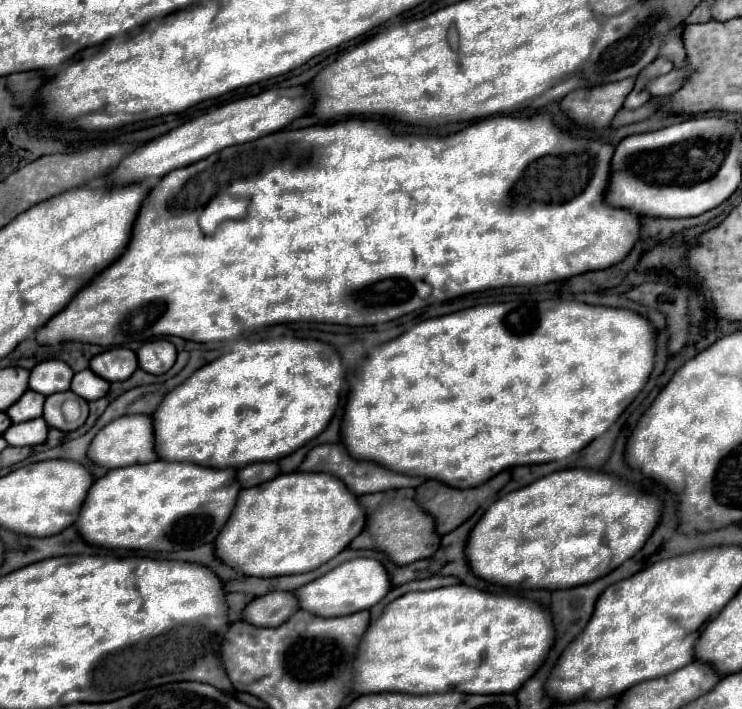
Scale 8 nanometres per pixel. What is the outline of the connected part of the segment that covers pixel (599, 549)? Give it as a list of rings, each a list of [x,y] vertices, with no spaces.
[[[589,469],[555,471],[491,503],[467,537],[465,559],[473,575],[499,587],[557,591],[587,585],[617,569],[645,545],[657,527],[659,509],[657,497],[607,473]]]

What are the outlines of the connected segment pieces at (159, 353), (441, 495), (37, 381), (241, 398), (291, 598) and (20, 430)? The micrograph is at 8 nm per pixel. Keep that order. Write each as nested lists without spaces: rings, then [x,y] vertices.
[[[155,339],[145,343],[139,351],[137,351],[137,359],[139,359],[139,367],[151,375],[163,375],[167,373],[173,363],[175,363],[177,351],[175,345],[165,341],[165,339]]]
[[[509,471],[499,473],[495,479],[489,479],[481,487],[465,489],[465,491],[459,491],[459,489],[453,489],[453,487],[447,487],[447,485],[441,485],[437,481],[425,481],[425,483],[421,483],[415,489],[415,501],[417,501],[417,505],[421,505],[421,509],[427,515],[431,515],[435,519],[435,523],[437,523],[437,535],[445,535],[445,533],[453,531],[455,527],[459,527],[467,517],[471,517],[487,499],[491,499],[493,495],[497,495],[507,481],[509,481]]]
[[[49,359],[31,369],[29,389],[43,395],[51,395],[51,393],[67,391],[71,385],[71,379],[73,379],[73,369],[67,363]]]
[[[295,337],[247,343],[197,369],[189,379],[163,397],[151,415],[155,449],[159,453],[157,459],[187,461],[213,469],[239,469],[247,463],[277,461],[315,439],[329,425],[339,403],[341,383],[341,357],[327,343]]]
[[[267,593],[263,597],[255,597],[243,609],[243,621],[257,627],[273,627],[281,625],[281,621],[291,617],[295,611],[299,611],[299,605],[293,593]]]
[[[43,417],[39,419],[33,419],[33,421],[25,421],[25,423],[17,423],[17,425],[11,425],[7,431],[5,431],[5,441],[13,447],[23,447],[23,445],[39,445],[47,439],[47,423]]]

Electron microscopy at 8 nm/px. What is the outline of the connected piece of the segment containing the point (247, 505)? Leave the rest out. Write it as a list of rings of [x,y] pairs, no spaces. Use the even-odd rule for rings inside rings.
[[[281,473],[253,489],[241,489],[229,521],[215,539],[215,555],[251,577],[305,573],[341,553],[363,525],[361,505],[329,473]]]

